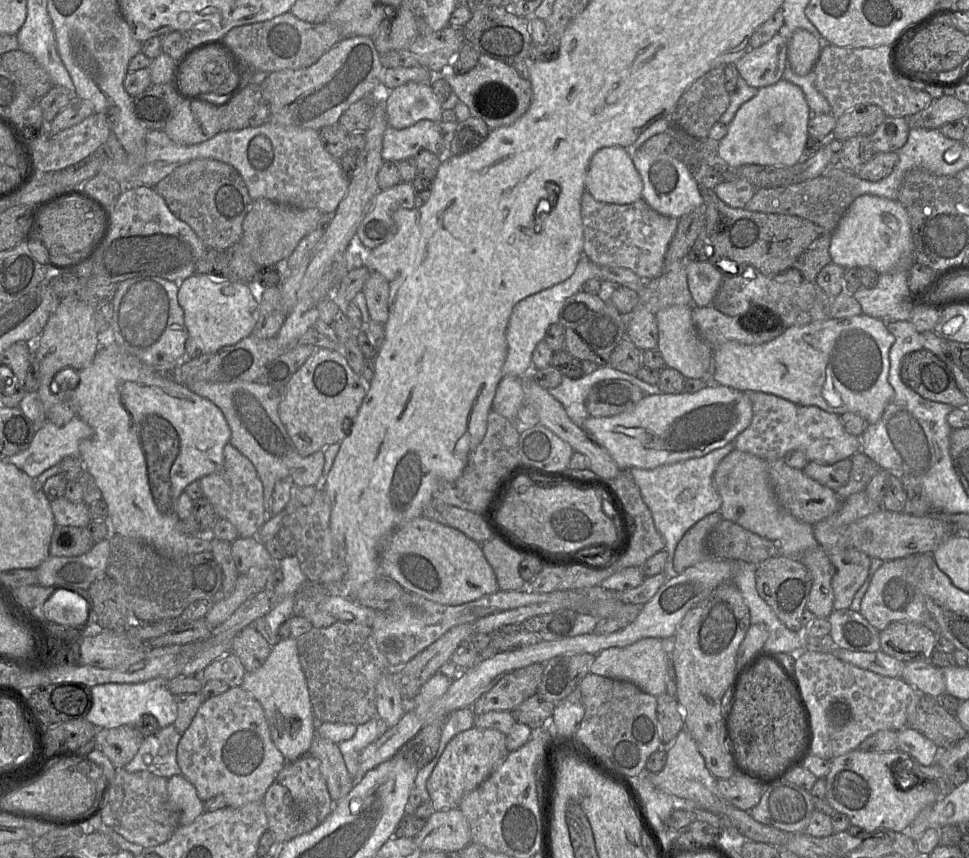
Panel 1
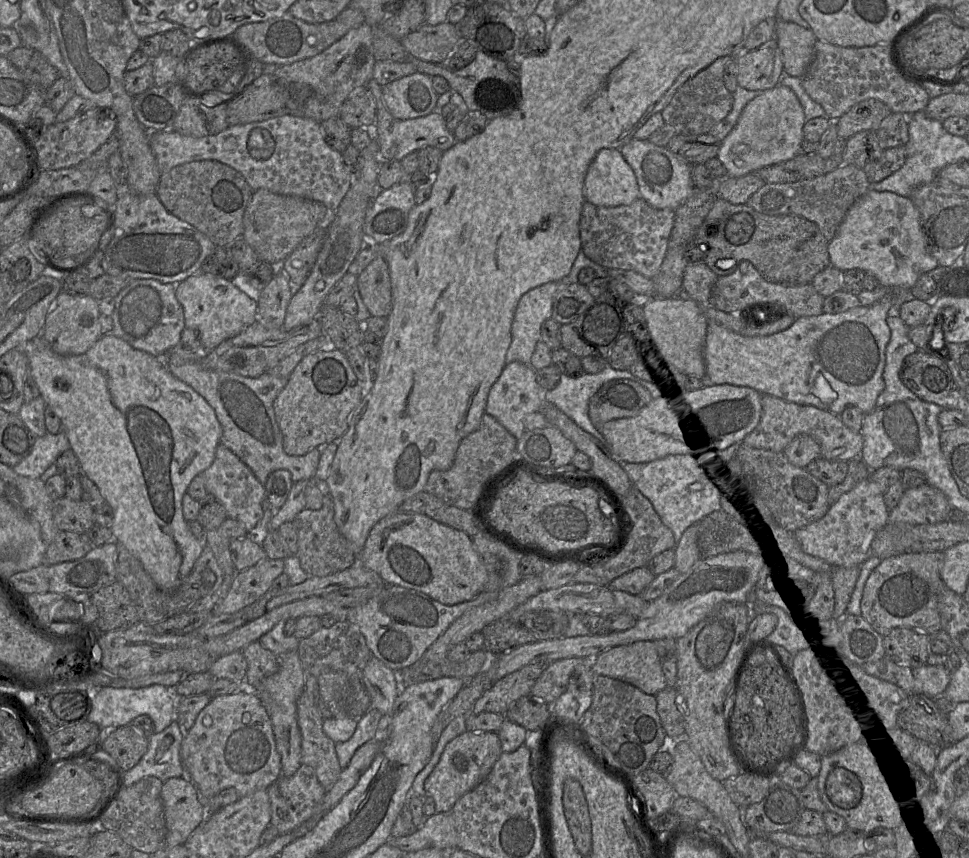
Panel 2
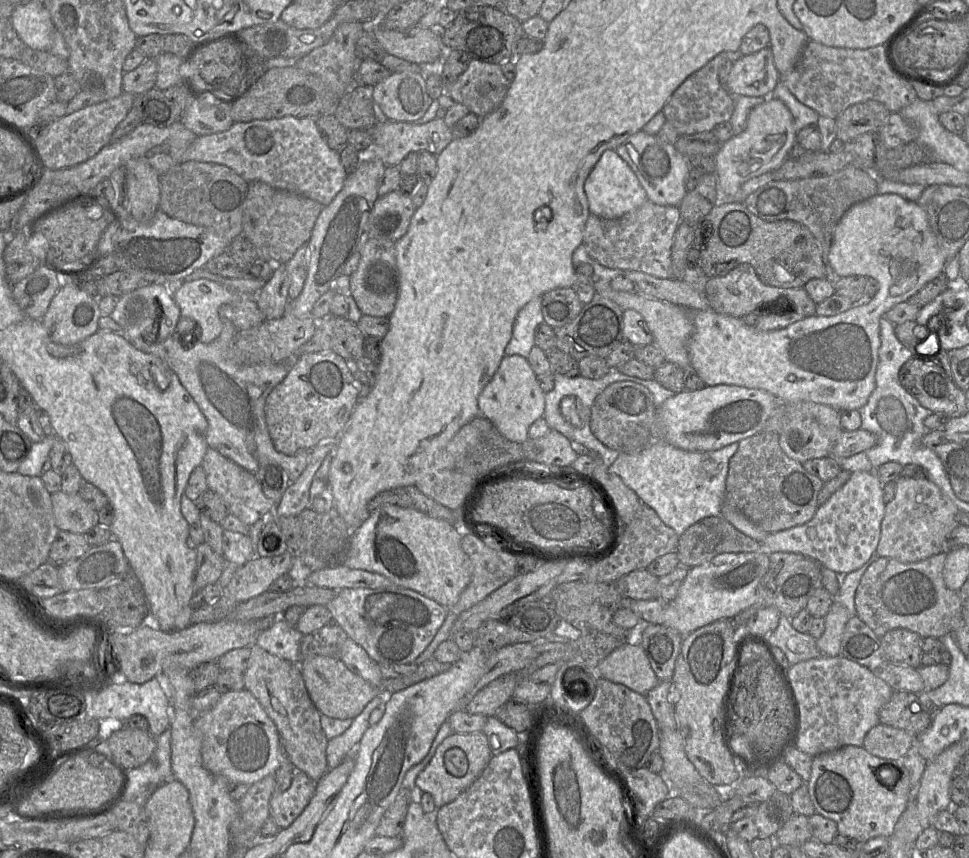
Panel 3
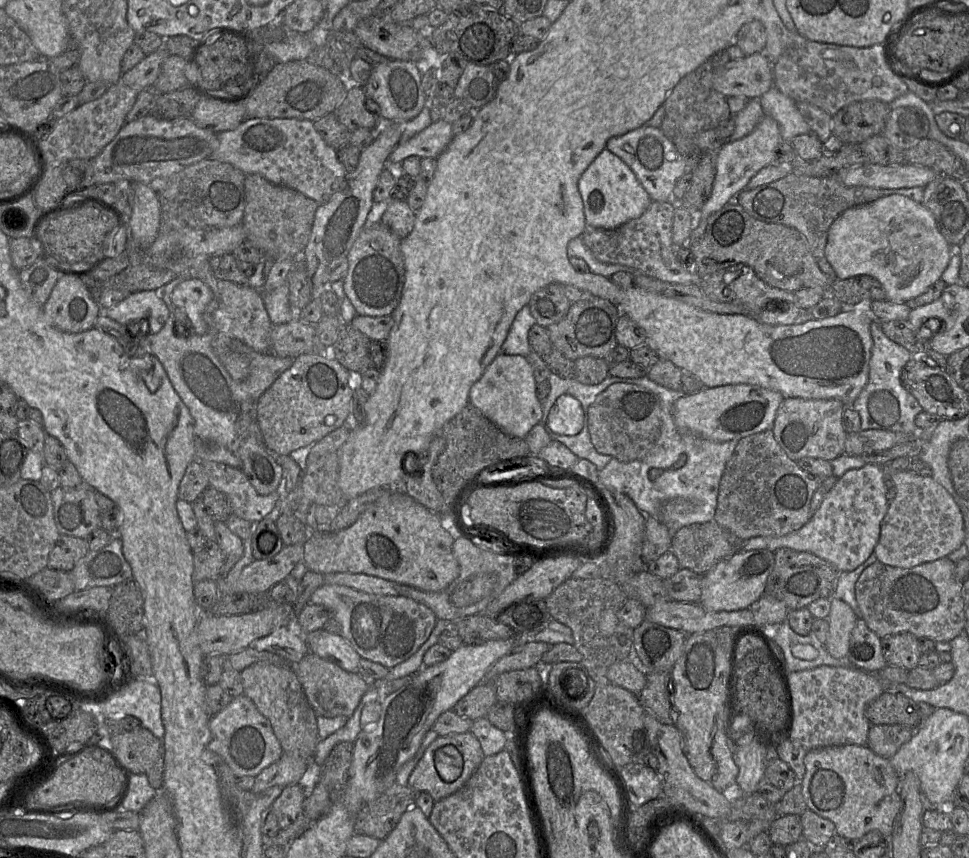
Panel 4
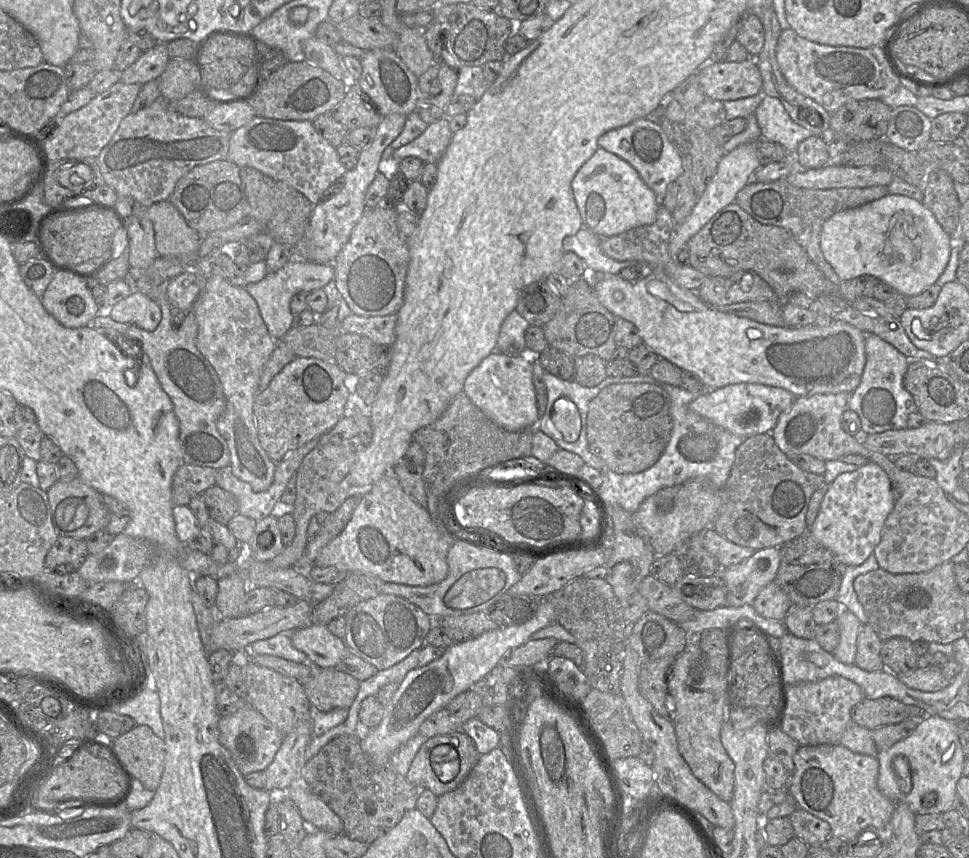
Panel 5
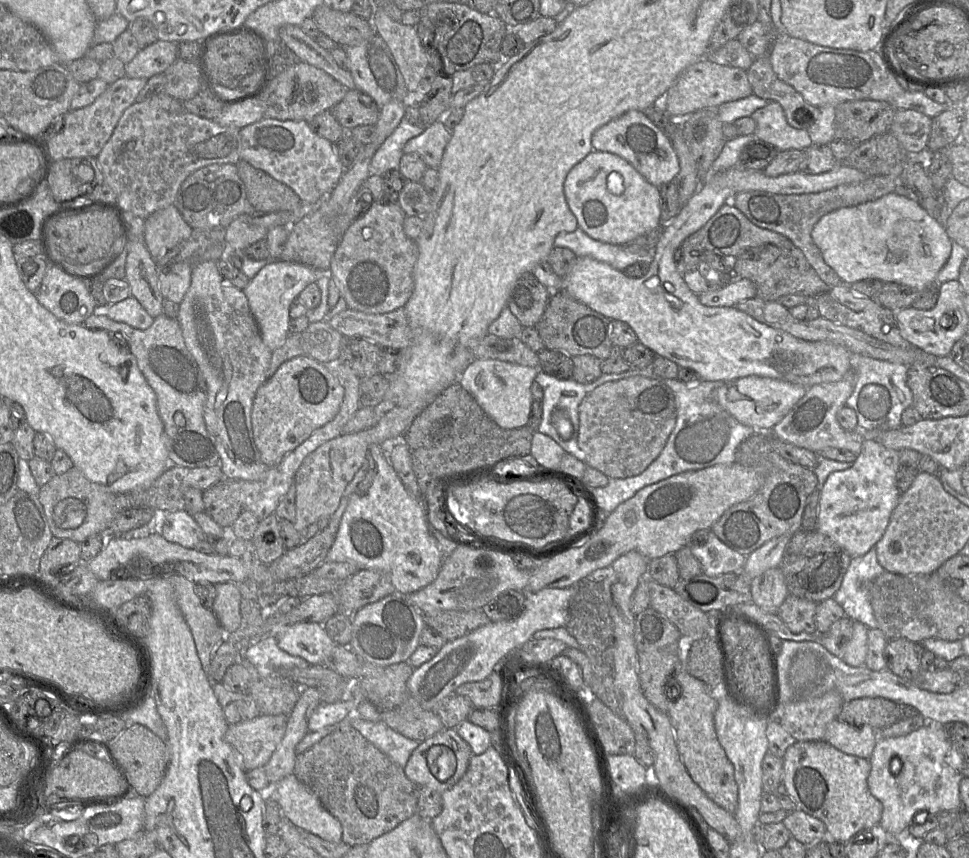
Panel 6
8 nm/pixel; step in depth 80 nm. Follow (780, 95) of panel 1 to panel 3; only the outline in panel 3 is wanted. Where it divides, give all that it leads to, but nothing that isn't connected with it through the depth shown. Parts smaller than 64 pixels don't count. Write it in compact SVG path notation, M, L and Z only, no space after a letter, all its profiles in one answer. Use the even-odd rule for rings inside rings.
M767 97L763 103L750 111L745 129L723 142L714 156L717 178L716 204L734 202L735 194L746 181L780 167L796 142L797 131L792 113L781 100Z

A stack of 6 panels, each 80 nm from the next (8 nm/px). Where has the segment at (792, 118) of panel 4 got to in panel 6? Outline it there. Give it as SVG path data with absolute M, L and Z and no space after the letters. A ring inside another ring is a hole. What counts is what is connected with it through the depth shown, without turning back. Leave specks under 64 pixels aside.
M770 101L754 111L750 117L756 122L755 136L770 143L778 151L805 150L813 144L807 130L788 124L782 106L776 101Z

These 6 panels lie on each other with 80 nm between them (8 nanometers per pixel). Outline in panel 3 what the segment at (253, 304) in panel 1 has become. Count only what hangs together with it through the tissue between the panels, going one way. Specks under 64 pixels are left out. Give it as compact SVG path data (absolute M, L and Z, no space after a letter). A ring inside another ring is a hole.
M208 279L186 280L174 286L171 291L181 315L191 318L201 328L199 341L202 343L210 343L220 335L224 321L219 315L219 308L230 303L234 293L238 292Z

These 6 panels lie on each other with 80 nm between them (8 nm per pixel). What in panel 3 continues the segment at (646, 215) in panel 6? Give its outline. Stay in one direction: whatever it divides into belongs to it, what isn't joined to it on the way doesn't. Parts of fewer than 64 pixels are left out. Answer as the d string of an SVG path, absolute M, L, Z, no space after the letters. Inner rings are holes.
M614 149L603 152L587 177L584 190L590 213L605 219L622 217L648 200L645 190L633 170Z

